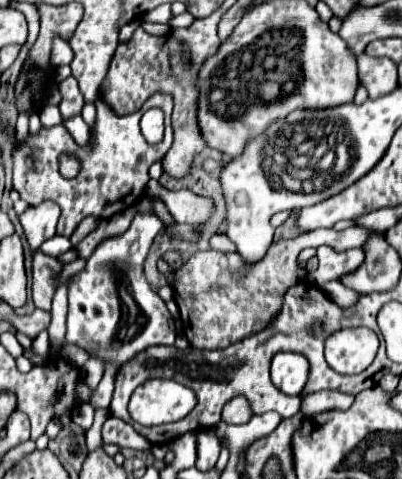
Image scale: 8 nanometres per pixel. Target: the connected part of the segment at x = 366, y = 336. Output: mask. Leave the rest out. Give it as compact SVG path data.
M346 327L332 333L324 341L324 355L328 365L344 375L364 371L376 357L378 337L368 327Z

